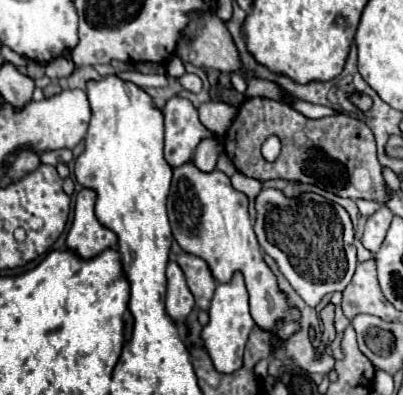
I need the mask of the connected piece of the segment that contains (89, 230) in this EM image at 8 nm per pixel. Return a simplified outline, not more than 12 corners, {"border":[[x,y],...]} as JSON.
{"border":[[81,189],[67,249],[93,259],[117,247],[117,235],[97,221],[95,193]]}

